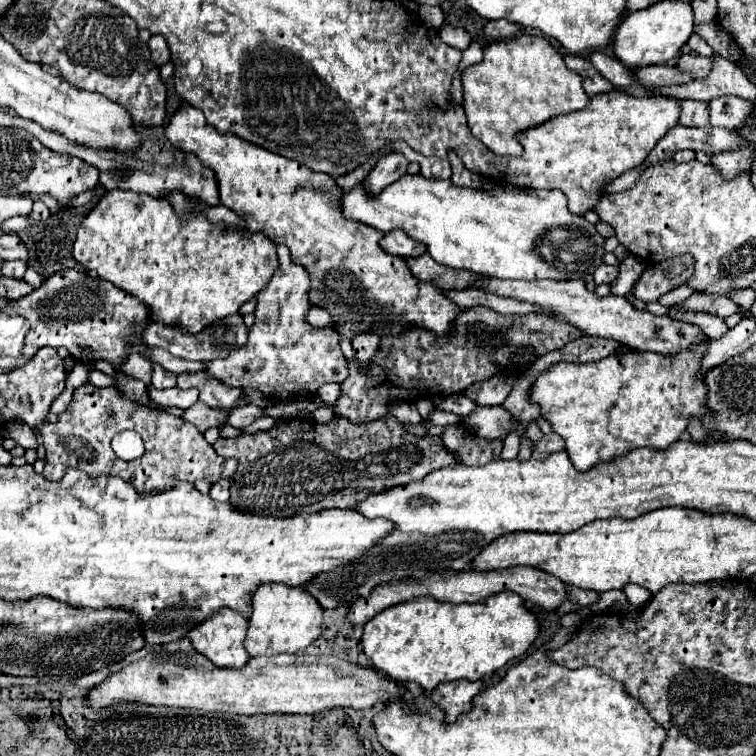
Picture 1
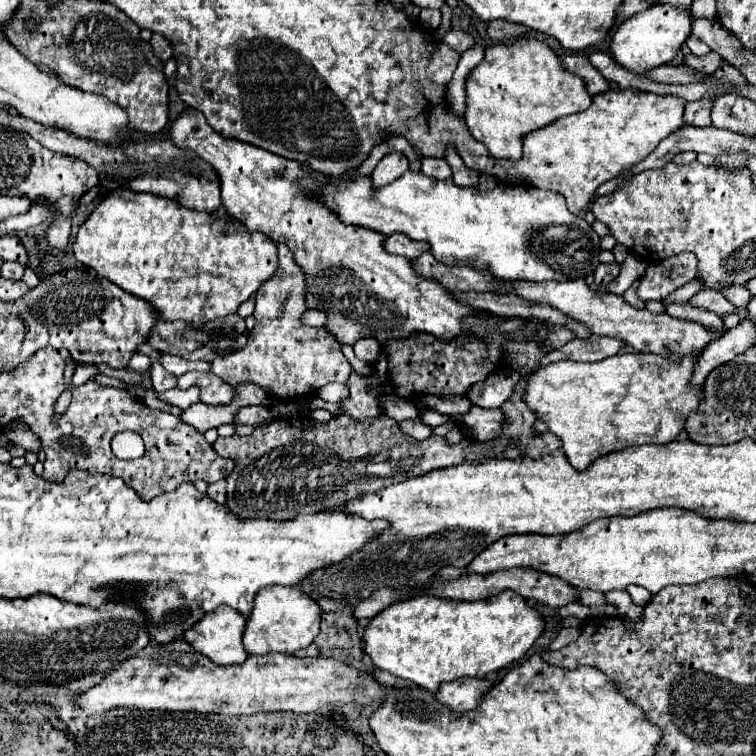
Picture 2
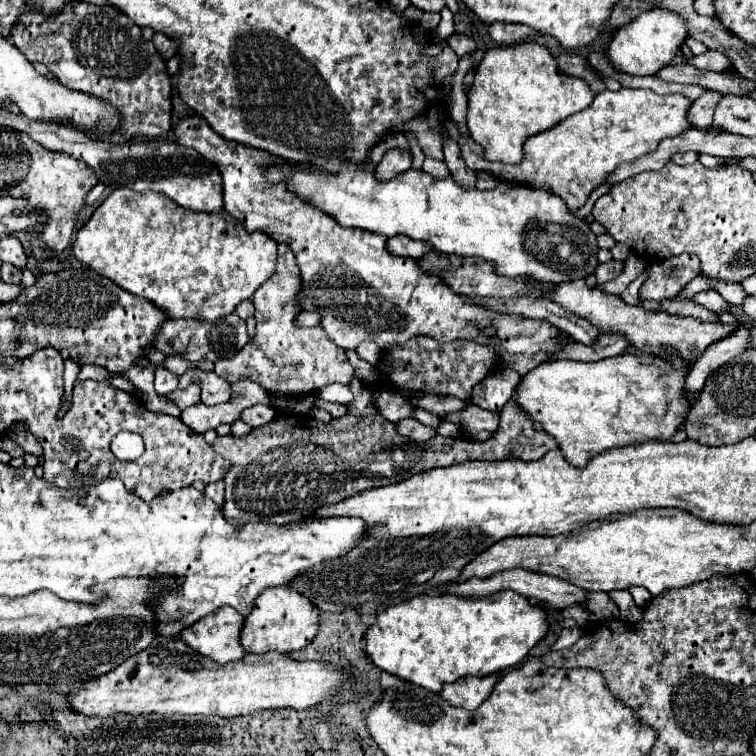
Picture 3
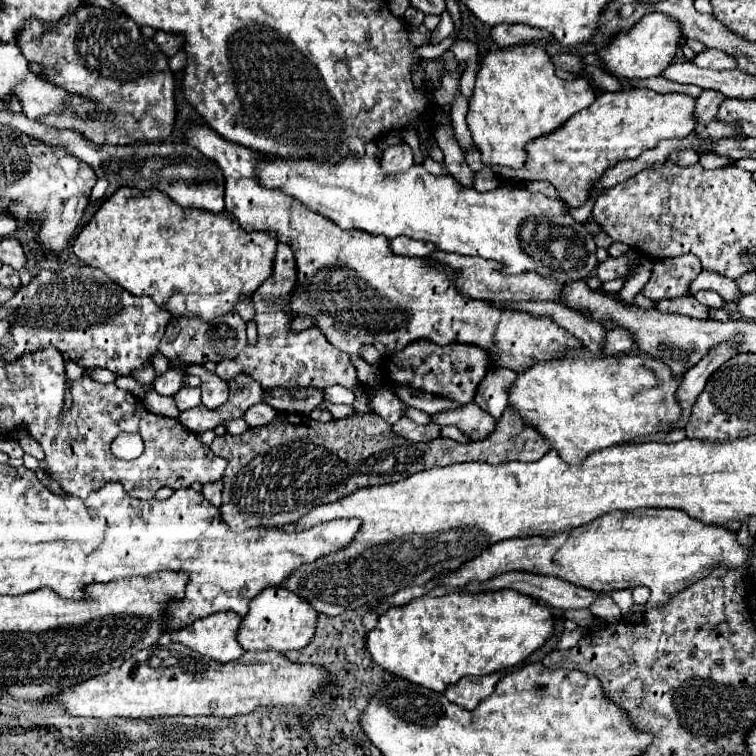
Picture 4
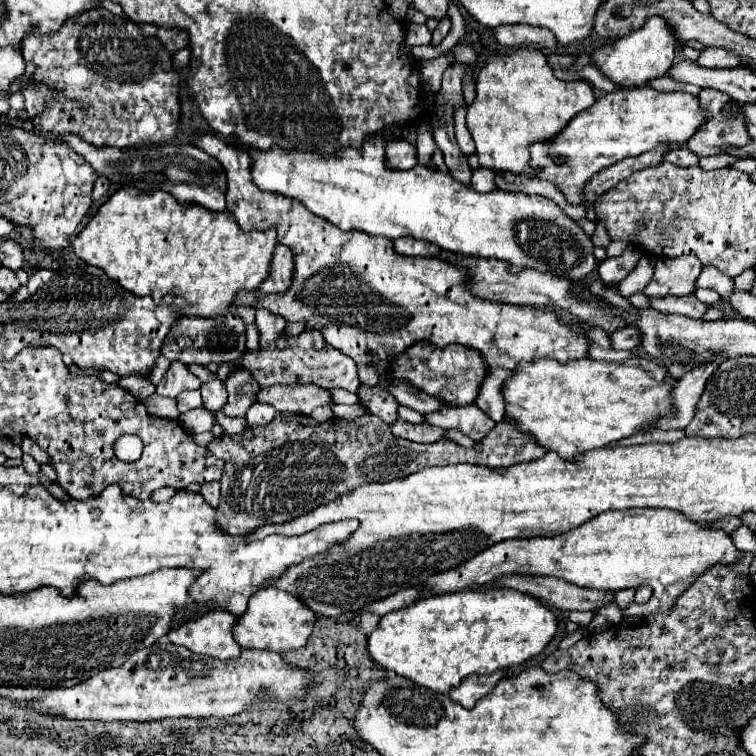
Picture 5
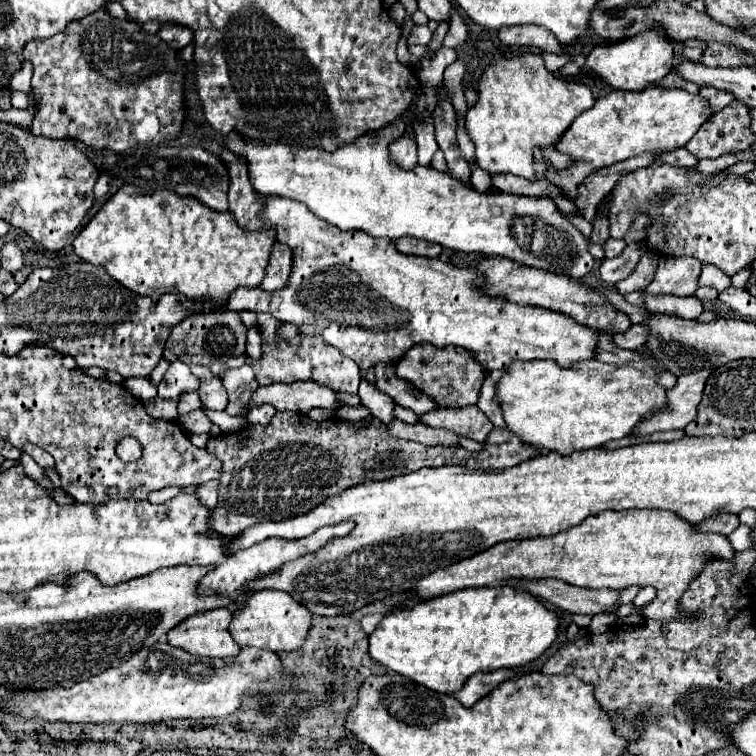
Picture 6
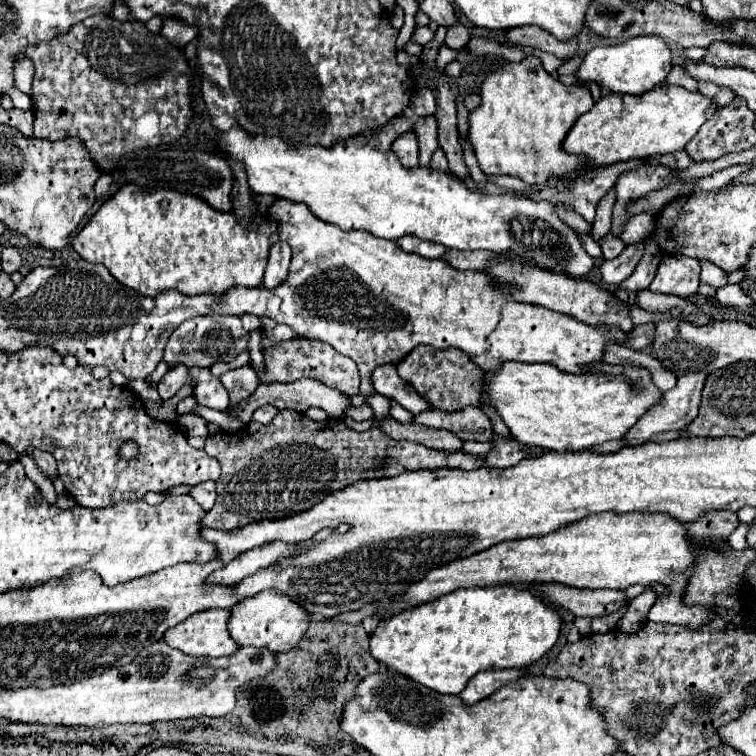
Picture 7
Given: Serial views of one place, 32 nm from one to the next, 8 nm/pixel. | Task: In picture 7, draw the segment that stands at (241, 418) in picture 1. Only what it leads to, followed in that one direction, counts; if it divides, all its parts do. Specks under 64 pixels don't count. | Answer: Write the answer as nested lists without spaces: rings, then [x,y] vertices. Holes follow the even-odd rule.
[[[264,406],[264,408],[258,408],[254,412],[254,418],[252,420],[260,422],[260,424],[270,424],[276,414],[278,414],[278,408],[276,406]]]

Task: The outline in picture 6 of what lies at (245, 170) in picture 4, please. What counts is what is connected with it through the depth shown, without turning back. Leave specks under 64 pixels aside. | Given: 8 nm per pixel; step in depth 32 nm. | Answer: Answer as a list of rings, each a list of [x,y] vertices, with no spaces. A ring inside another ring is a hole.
[[[206,142],[204,148],[220,156],[232,172],[232,188],[228,192],[228,200],[240,228],[276,228],[278,242],[288,244],[294,254],[292,274],[284,288],[274,292],[264,292],[262,288],[236,288],[222,310],[248,310],[256,314],[268,312],[280,322],[294,324],[304,336],[318,334],[324,342],[338,348],[344,356],[350,356],[362,372],[374,368],[380,362],[398,362],[412,346],[422,342],[436,348],[460,346],[472,352],[484,370],[506,368],[514,360],[554,360],[560,368],[572,368],[576,362],[592,360],[596,356],[600,330],[582,326],[574,318],[560,312],[552,312],[540,306],[514,304],[502,296],[494,298],[482,290],[484,276],[478,270],[456,268],[454,264],[440,258],[402,254],[396,250],[396,244],[392,240],[376,240],[366,232],[340,232],[340,228],[332,228],[332,224],[316,220],[316,216],[312,216],[312,212],[308,212],[304,204],[296,204],[296,200],[268,196],[268,200],[264,202],[260,196],[256,196],[256,192],[252,192],[244,160],[232,156],[232,152],[228,152],[220,142]]]

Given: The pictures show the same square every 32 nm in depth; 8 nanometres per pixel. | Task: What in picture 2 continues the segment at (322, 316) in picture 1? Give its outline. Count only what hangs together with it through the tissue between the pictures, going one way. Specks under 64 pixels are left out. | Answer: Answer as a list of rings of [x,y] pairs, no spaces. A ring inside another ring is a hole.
[[[304,312],[302,314],[302,324],[308,324],[308,326],[322,326],[326,322],[324,318],[324,312]]]

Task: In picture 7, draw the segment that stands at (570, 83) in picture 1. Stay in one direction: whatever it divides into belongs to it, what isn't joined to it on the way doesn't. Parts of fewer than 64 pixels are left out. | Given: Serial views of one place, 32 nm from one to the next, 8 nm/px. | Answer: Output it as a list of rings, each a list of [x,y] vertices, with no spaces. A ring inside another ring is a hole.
[[[526,56],[520,64],[498,64],[482,84],[482,104],[470,114],[470,142],[474,146],[480,170],[486,176],[514,176],[526,184],[544,184],[552,178],[562,178],[584,168],[588,158],[564,152],[562,142],[574,122],[592,106],[594,100],[588,88],[578,84],[564,86],[560,80],[554,80],[534,56]]]

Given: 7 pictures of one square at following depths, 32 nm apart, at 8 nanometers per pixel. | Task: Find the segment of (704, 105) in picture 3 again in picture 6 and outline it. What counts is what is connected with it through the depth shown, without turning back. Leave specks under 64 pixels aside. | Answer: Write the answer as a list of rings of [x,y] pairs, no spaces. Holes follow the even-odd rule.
[[[700,86],[700,96],[704,96],[704,98],[710,102],[710,106],[712,106],[714,112],[718,112],[720,108],[728,106],[728,104],[734,100],[734,96],[732,96],[730,92],[718,90],[718,88],[714,88],[714,86]]]

